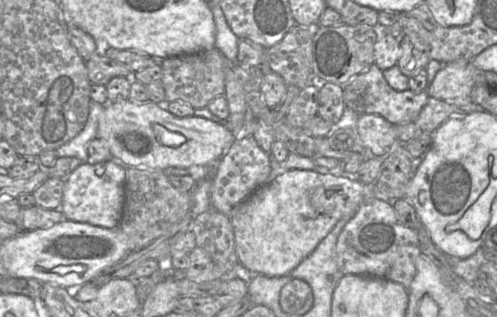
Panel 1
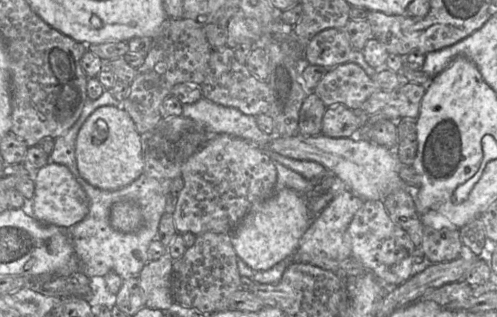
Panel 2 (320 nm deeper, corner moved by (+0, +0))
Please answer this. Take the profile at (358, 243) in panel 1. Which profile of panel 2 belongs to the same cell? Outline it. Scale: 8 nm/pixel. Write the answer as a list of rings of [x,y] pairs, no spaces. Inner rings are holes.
[[[368,200],[355,213],[348,227],[351,256],[360,261],[386,287],[396,287],[412,276],[416,247],[409,235],[389,217],[383,201]]]

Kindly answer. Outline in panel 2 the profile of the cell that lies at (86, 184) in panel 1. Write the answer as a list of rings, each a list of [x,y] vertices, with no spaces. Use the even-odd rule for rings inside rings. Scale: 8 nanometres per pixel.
[[[49,162],[34,172],[34,184],[32,207],[36,220],[59,228],[70,228],[87,215],[89,211],[88,196],[65,165]]]

